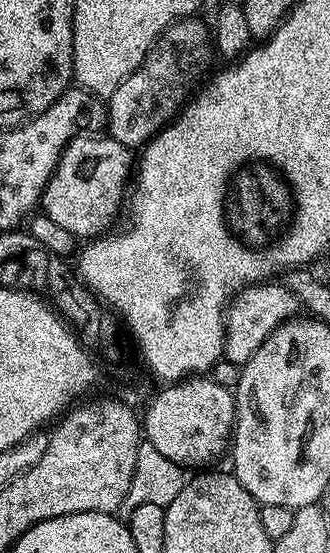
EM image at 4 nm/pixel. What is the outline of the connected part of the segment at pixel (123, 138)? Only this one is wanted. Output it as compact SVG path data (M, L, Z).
M190 17L172 23L153 42L139 69L115 89L107 101L107 134L110 139L130 149L141 149L177 118L195 88L206 78L209 62L215 59L210 28L206 24L204 27L199 20Z

